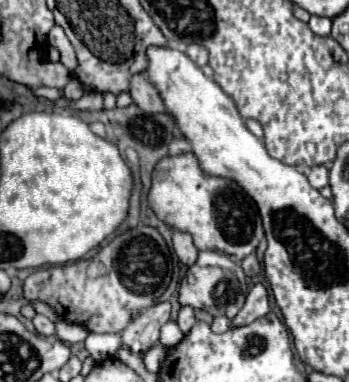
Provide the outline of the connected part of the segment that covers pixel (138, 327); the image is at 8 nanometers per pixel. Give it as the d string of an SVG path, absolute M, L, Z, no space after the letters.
M160 302L148 310L132 316L132 322L122 330L122 344L128 344L132 352L146 352L158 342L160 326L170 318L170 302Z

